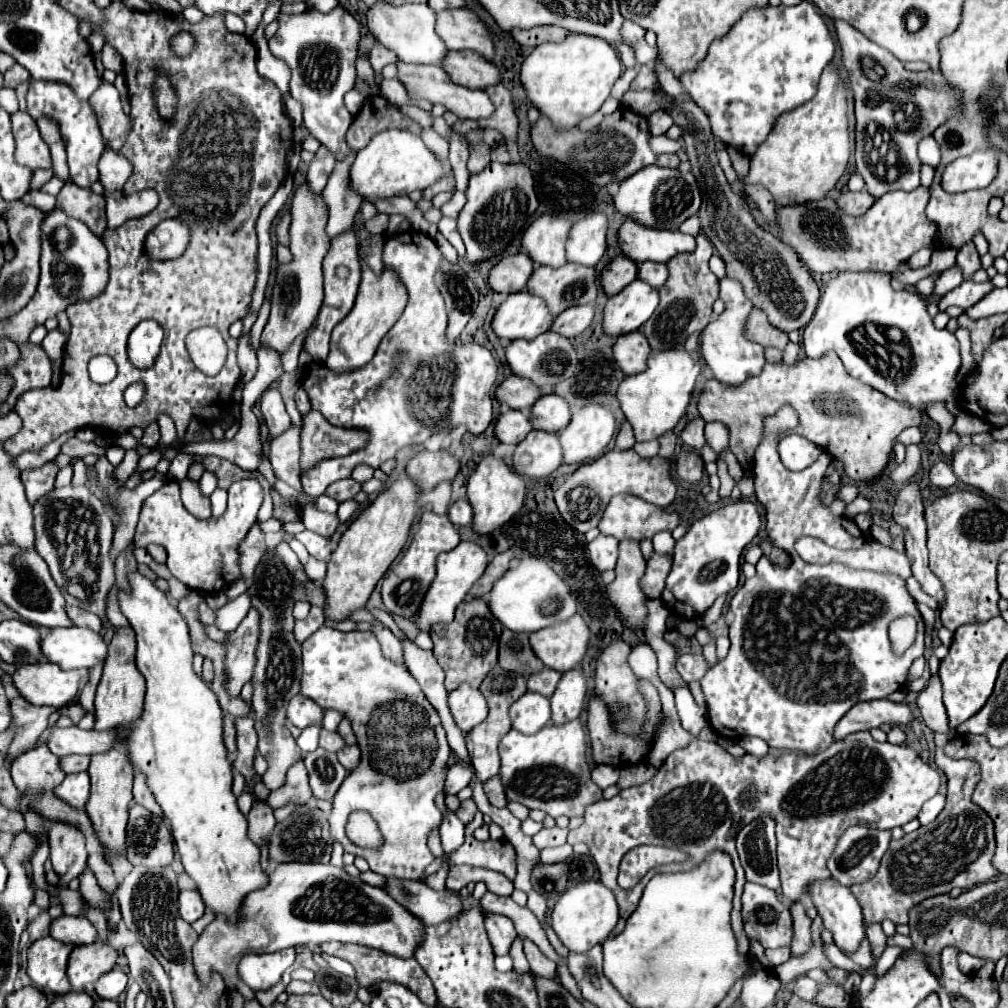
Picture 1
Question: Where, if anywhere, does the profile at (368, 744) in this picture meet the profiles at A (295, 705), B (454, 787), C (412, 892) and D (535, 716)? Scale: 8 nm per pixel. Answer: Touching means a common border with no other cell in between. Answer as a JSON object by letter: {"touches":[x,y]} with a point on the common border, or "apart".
{"A":{"touches":[313,701]},"B":{"touches":[446,775]},"C":{"touches":[405,879]},"D":"apart"}

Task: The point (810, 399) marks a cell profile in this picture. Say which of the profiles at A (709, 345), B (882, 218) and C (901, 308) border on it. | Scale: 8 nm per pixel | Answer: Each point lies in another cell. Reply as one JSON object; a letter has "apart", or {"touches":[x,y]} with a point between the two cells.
{"A":{"touches":[740,383]},"B":"apart","C":{"touches":[862,381]}}

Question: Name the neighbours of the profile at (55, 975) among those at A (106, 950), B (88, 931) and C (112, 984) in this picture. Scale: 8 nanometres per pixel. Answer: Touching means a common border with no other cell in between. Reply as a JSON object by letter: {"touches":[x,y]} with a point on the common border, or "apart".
{"A":{"touches":[66,970]},"B":{"touches":[61,940]},"C":"apart"}

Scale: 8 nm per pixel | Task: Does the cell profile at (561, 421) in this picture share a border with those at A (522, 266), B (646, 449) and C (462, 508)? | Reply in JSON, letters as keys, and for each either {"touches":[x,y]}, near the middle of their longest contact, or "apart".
{"A":"apart","B":"apart","C":"apart"}

